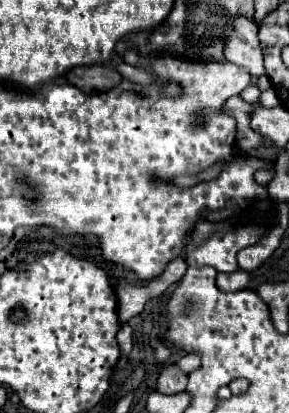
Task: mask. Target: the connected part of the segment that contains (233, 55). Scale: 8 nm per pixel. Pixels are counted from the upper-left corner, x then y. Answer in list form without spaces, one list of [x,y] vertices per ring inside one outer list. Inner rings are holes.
[[[239,17],[235,21],[235,31],[227,37],[225,43],[225,59],[243,67],[255,77],[265,75],[263,67],[263,53],[257,39],[257,25],[253,21],[245,21],[245,17]]]

